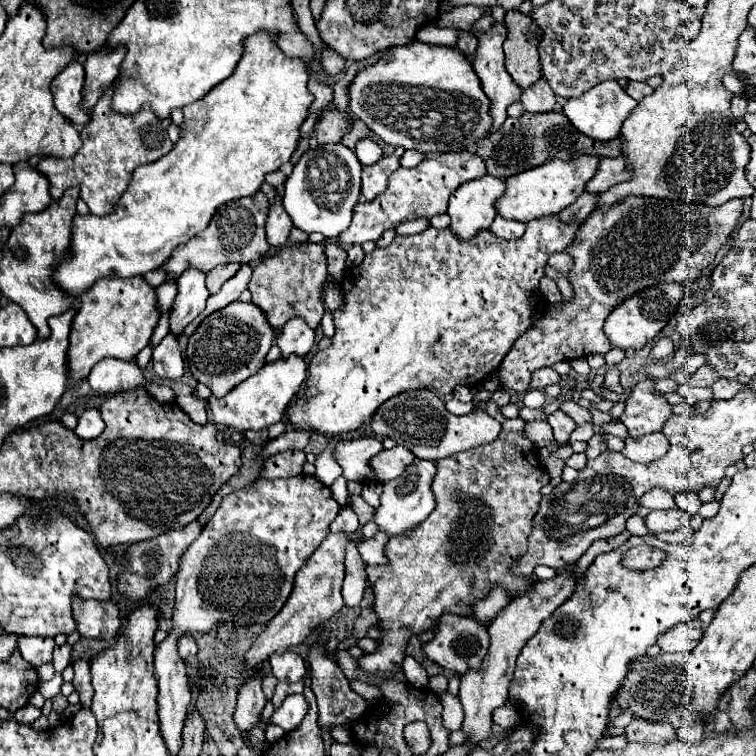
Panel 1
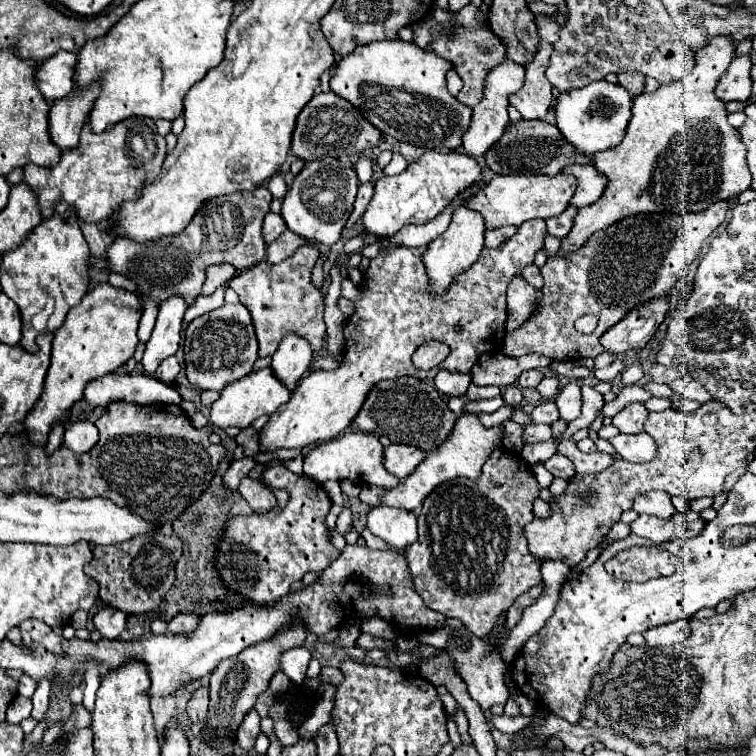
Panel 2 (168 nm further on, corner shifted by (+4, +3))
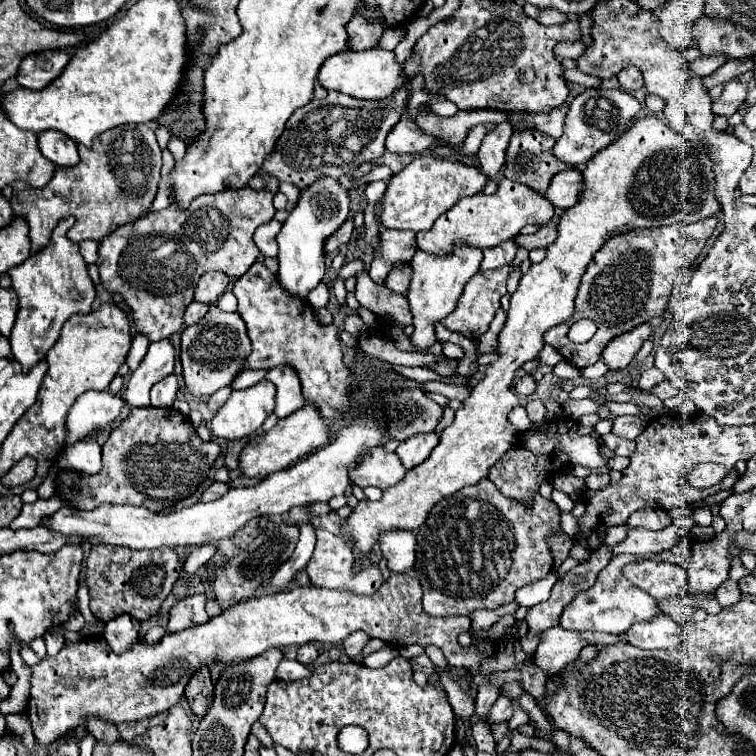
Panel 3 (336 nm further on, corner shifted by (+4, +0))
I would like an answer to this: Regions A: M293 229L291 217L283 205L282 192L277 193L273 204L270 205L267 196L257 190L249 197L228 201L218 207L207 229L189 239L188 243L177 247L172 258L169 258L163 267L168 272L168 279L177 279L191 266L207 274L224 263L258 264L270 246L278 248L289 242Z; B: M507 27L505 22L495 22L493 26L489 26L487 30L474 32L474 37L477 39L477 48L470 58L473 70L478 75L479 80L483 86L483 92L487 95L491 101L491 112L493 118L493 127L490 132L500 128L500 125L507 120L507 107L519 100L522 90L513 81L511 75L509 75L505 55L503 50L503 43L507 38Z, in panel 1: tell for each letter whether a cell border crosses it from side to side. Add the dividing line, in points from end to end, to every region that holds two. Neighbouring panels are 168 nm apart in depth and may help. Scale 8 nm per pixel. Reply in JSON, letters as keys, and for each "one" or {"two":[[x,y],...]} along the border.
{"A":{"two":[[270,205],[264,222],[266,242],[269,246]]},"B":"one"}

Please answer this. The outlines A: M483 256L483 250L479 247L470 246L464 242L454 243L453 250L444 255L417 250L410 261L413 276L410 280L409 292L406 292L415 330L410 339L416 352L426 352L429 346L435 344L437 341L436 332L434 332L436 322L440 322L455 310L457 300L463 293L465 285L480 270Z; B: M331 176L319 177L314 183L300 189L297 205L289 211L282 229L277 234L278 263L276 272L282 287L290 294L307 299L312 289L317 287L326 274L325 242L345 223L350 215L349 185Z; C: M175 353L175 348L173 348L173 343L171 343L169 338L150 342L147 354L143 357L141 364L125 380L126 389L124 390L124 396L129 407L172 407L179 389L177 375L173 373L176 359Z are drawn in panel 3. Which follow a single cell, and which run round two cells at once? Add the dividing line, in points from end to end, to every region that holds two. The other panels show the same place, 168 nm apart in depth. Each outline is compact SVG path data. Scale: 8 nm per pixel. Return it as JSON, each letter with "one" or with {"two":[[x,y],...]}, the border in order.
{"A":"one","B":"one","C":{"two":[[172,373],[170,372],[160,378],[149,390],[150,405]]}}

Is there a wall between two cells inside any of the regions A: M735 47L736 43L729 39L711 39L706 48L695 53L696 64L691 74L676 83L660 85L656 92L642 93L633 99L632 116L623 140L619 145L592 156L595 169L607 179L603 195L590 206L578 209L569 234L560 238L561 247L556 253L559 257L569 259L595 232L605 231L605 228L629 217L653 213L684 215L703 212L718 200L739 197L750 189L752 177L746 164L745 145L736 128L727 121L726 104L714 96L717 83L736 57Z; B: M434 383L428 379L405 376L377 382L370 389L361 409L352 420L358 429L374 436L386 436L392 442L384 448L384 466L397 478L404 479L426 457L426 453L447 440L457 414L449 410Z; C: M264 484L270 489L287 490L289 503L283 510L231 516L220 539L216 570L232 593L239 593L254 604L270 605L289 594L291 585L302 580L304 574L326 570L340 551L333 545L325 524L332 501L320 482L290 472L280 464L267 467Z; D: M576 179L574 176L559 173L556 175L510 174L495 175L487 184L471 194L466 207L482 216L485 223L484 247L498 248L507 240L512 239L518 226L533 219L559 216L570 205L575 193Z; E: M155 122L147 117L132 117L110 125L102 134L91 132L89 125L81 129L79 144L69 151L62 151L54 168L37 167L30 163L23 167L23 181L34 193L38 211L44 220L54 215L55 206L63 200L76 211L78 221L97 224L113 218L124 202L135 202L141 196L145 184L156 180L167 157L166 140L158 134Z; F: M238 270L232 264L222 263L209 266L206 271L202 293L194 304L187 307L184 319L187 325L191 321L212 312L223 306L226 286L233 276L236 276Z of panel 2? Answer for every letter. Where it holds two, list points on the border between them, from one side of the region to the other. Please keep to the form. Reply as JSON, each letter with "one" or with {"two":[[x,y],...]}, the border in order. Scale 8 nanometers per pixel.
{"A":"one","B":{"two":[[392,443],[415,445],[420,447],[425,453]]},"C":"one","D":{"two":[[517,227],[508,225],[486,230]]},"E":"one","F":{"two":[[225,287],[220,286],[208,295],[201,294]]}}

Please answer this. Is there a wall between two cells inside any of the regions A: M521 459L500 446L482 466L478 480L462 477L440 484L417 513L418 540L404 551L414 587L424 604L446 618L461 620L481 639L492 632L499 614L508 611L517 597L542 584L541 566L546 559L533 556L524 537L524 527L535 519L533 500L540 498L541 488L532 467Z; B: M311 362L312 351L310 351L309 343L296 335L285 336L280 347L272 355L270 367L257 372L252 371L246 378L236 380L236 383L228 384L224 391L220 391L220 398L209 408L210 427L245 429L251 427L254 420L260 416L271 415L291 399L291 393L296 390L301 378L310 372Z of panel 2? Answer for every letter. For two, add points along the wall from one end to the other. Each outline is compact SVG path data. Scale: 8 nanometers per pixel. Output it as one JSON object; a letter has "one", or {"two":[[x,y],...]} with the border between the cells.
{"A":"one","B":{"two":[[270,367],[273,376],[290,393]]}}

